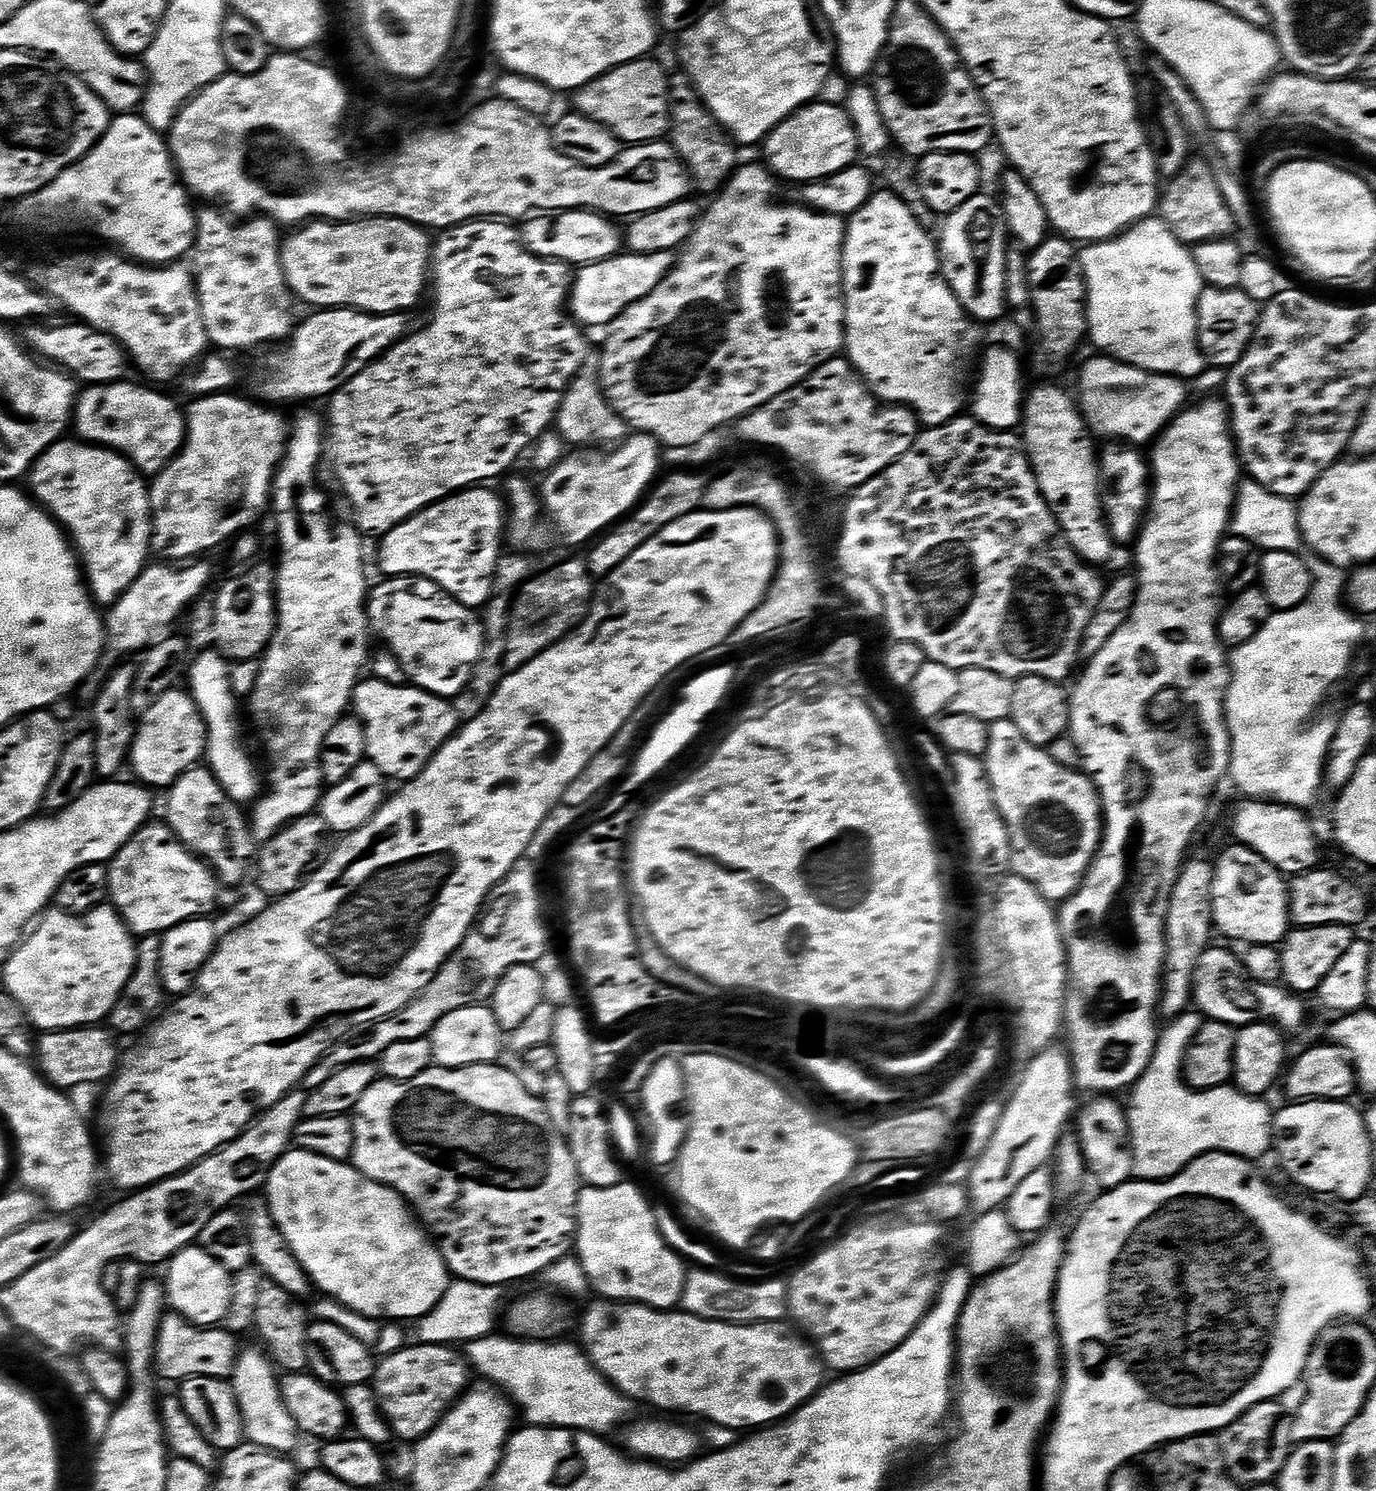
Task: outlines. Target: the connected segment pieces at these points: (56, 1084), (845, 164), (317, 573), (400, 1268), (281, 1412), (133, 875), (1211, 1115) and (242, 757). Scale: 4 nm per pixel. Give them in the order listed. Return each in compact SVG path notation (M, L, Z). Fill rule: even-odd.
M107 1027L67 1028L61 1032L40 1032L34 1052L40 1055L39 1071L53 1088L69 1090L83 1084L100 1084L111 1081L117 1067L116 1040ZM104 1080L104 1081L103 1081Z
M820 103L805 104L762 141L767 167L781 181L797 180L797 185L803 186L814 180L824 180L857 163L856 156L861 155L860 143L851 116L841 105L839 108L836 104Z
M300 412L296 416L296 421L291 421L290 424L290 435L288 438L288 443L284 449L284 458L280 461L280 467L276 469L275 477L272 481L272 502L271 507L274 509L276 508L276 524L278 527L280 527L280 568L279 564L278 567L275 569L274 575L276 578L276 605L278 607L278 619L276 621L276 632L272 636L272 641L268 644L268 650L264 653L262 659L260 660L260 673L258 674L258 686L254 686L254 690L252 691L251 697L250 697L250 703L252 703L252 712L254 715L257 716L260 720L272 720L272 733L268 736L268 741L265 742L264 748L266 751L268 751L268 764L272 769L268 772L268 778L266 774L266 787L263 789L262 795L251 805L252 809L252 816L250 812L250 827L252 830L252 837L257 840L257 842L267 842L276 837L279 832L283 830L288 824L294 823L296 820L302 819L303 816L310 816L313 815L317 811L320 797L322 795L322 789L325 787L324 783L324 775L322 774L322 766L320 765L320 755L322 754L322 746L324 745L324 739L326 738L326 734L330 734L330 730L337 724L338 721L342 719L342 717L349 711L351 702L352 702L352 693L356 691L357 684L360 683L362 679L362 673L360 671L365 671L366 665L369 663L370 660L370 652L368 656L368 628L370 632L370 617L368 614L368 605L370 603L370 583L368 584L368 576L366 573L364 573L364 540L365 537L362 535L359 528L356 526L356 521L353 519L353 517L350 515L349 509L345 507L343 503L342 505L339 504L336 500L331 500L330 497L328 497L328 492L326 489L323 488L322 485L320 485L320 459L325 459L326 456L326 420L323 415L320 416L316 412Z
M289 1150L281 1156L280 1161L270 1170L266 1185L266 1199L268 1209L274 1214L274 1222L282 1230L288 1248L294 1254L294 1258L298 1258L298 1262L304 1267L308 1277L312 1279L313 1285L319 1291L321 1288L324 1291L321 1293L325 1297L335 1300L337 1304L343 1304L351 1312L368 1316L377 1322L409 1322L408 1320L416 1322L427 1315L428 1312L434 1310L438 1306L439 1300L446 1294L450 1283L450 1273L446 1262L436 1248L435 1243L430 1239L427 1231L422 1227L419 1219L414 1215L412 1209L408 1207L408 1203L394 1189L366 1178L366 1174L362 1174L357 1168L352 1167L351 1163L343 1160L322 1158L313 1152Z
M248 1348L245 1352L243 1349L237 1355L236 1369L230 1377L244 1419L244 1434L249 1444L257 1444L271 1452L292 1454L296 1448L298 1429L294 1418L290 1418L286 1410L286 1402L282 1402L277 1369L267 1355L257 1348Z
M164 822L145 824L132 835L126 846L122 846L122 850L118 850L116 857L108 864L108 894L111 907L120 913L120 919L140 938L169 932L187 920L211 917L216 900L218 904L215 872L199 856L192 855Z
M1189 1010L1167 1023L1159 1033L1150 1066L1146 1066L1139 1082L1132 1085L1132 1097L1126 1100L1135 1179L1169 1180L1208 1152L1228 1152L1253 1162L1259 1161L1259 1156L1271 1153L1274 1148L1274 1108L1267 1104L1267 1099L1247 1096L1235 1086L1205 1092L1188 1087L1184 1059L1200 1032L1201 1013Z
M215 649L202 653L191 661L188 670L190 678L189 693L198 705L207 727L207 746L205 759L207 767L211 769L216 780L226 790L233 801L248 804L255 801L262 790L262 778L254 768L250 754L244 742L242 720L240 718L240 704L238 697L230 689L229 663L227 659Z

